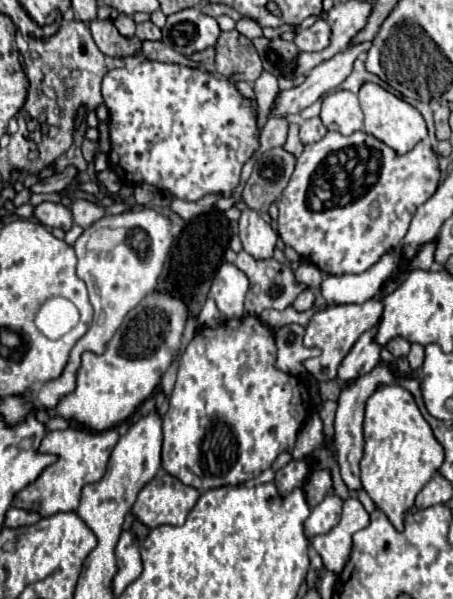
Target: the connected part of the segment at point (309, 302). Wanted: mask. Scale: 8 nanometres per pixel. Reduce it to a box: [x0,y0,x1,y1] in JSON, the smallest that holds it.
[292,289,314,311]

